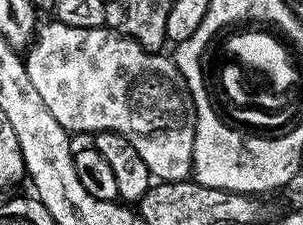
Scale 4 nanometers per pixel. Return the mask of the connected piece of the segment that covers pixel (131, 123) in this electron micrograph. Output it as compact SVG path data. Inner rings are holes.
M49 19L45 25L43 22L37 28L35 37L32 38L27 46L24 66L30 75L30 83L34 83L34 88L38 91L38 95L42 95L42 103L46 103L46 111L50 111L50 115L54 115L54 119L58 119L58 123L62 123L62 127L70 135L77 135L76 133L89 133L89 135L117 133L125 137L130 143L130 147L134 147L134 151L138 151L138 156L141 157L142 163L146 163L146 167L152 172L153 178L157 182L186 181L189 180L192 171L192 152L194 151L194 135L196 134L196 104L192 98L191 91L188 89L186 79L179 67L176 66L175 60L171 56L164 56L163 52L148 53L138 42L130 40L129 37L123 37L121 33L113 33L107 27L103 29L66 27L66 23Z

